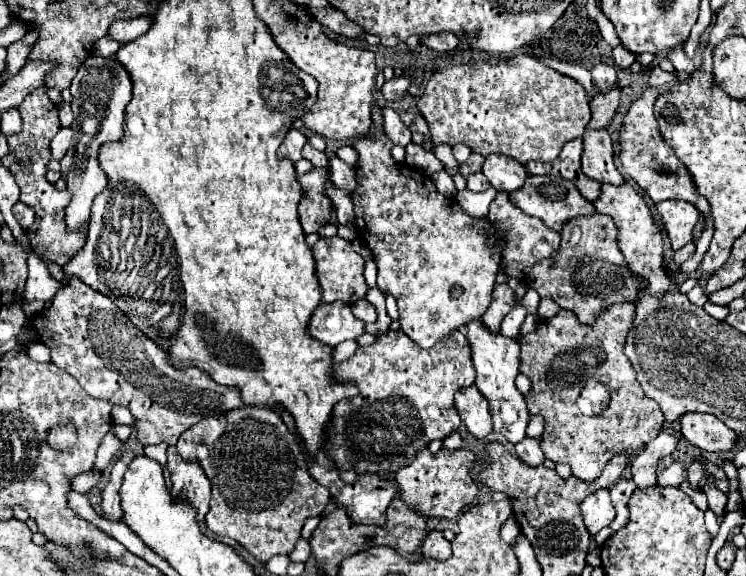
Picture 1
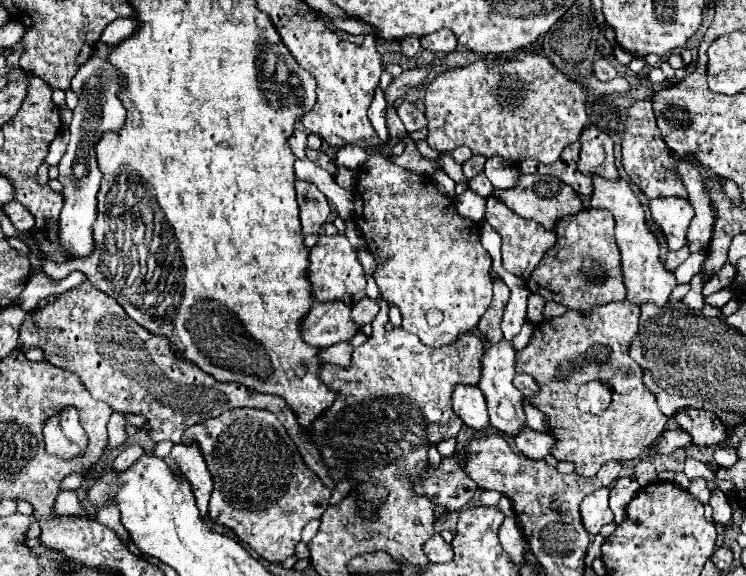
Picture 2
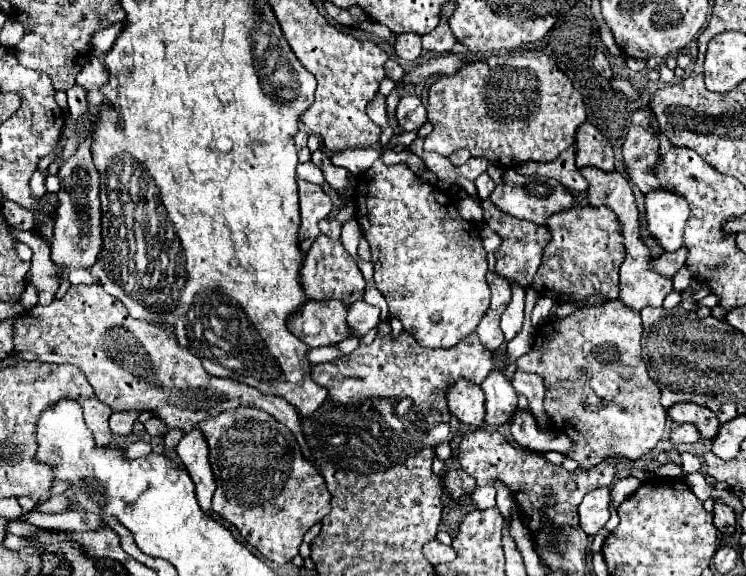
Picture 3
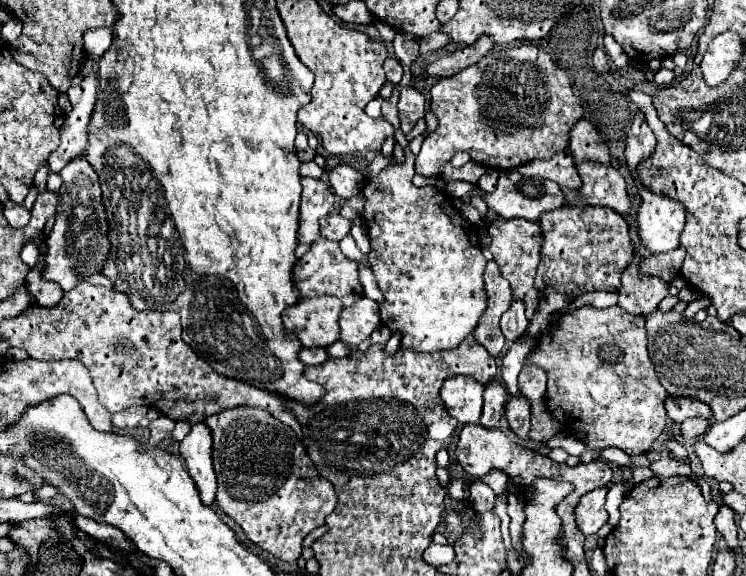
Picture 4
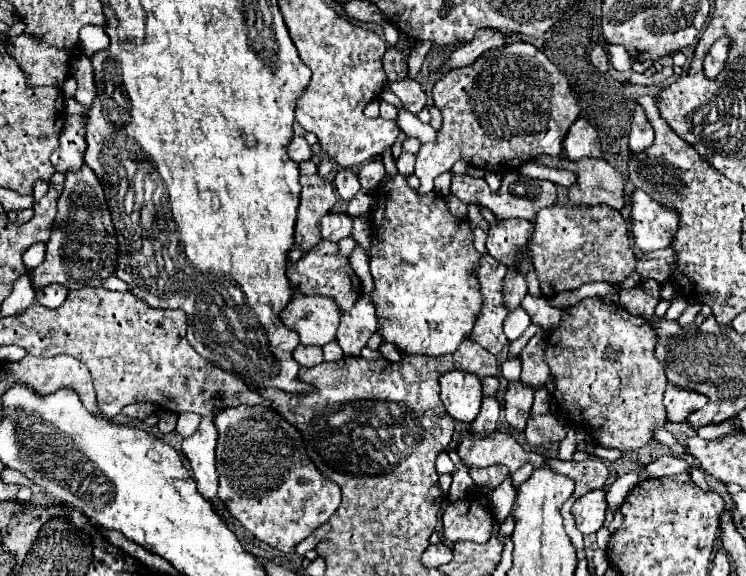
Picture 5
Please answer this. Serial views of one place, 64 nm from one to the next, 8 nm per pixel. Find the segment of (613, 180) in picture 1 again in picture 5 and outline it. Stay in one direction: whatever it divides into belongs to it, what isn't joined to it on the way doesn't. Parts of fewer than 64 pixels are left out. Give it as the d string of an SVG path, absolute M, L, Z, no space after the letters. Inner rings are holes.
M578 118L570 126L570 130L564 138L564 154L568 160L580 160L584 156L600 158L598 134L584 118Z

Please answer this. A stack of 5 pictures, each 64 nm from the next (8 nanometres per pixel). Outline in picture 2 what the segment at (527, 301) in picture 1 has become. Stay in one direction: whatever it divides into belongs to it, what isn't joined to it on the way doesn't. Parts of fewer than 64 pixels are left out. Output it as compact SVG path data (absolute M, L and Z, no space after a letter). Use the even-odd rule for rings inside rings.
M530 294L528 298L528 318L532 322L542 322L544 320L544 306L546 306L546 300L538 294Z

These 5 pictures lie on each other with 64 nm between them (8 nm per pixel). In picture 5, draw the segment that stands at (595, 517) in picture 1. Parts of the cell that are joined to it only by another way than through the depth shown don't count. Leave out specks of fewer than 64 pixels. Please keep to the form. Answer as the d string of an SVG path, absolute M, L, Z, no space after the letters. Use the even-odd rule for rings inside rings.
M604 490L588 492L574 502L572 514L582 534L594 534L604 524L604 510L606 510L604 494L606 494Z

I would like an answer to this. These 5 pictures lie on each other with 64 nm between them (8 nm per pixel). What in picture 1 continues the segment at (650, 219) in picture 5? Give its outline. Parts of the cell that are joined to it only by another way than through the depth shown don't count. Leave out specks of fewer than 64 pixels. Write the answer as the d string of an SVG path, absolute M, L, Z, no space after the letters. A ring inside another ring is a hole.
M664 200L656 204L656 214L668 232L672 250L680 250L692 240L692 228L700 218L700 212L694 204L682 200Z

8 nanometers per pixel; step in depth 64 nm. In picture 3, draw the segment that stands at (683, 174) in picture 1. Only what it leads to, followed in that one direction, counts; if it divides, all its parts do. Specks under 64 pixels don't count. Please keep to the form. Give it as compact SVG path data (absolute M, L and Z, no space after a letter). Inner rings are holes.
M646 106L634 112L622 146L626 172L644 194L658 190L658 180L654 178L654 174L650 174L650 168L658 162L658 140L650 126L650 118L652 114Z

